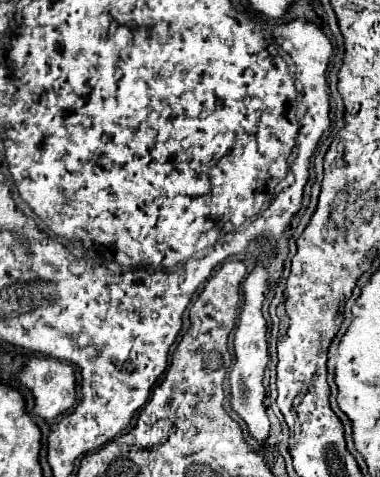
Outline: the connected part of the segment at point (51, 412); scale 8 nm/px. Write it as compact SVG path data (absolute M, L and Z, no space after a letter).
M30 358L28 364L16 374L16 382L26 386L32 392L34 398L34 414L38 414L44 420L54 420L60 414L66 414L72 404L74 404L74 388L76 388L76 380L74 380L74 370L70 364L56 360L56 358Z

